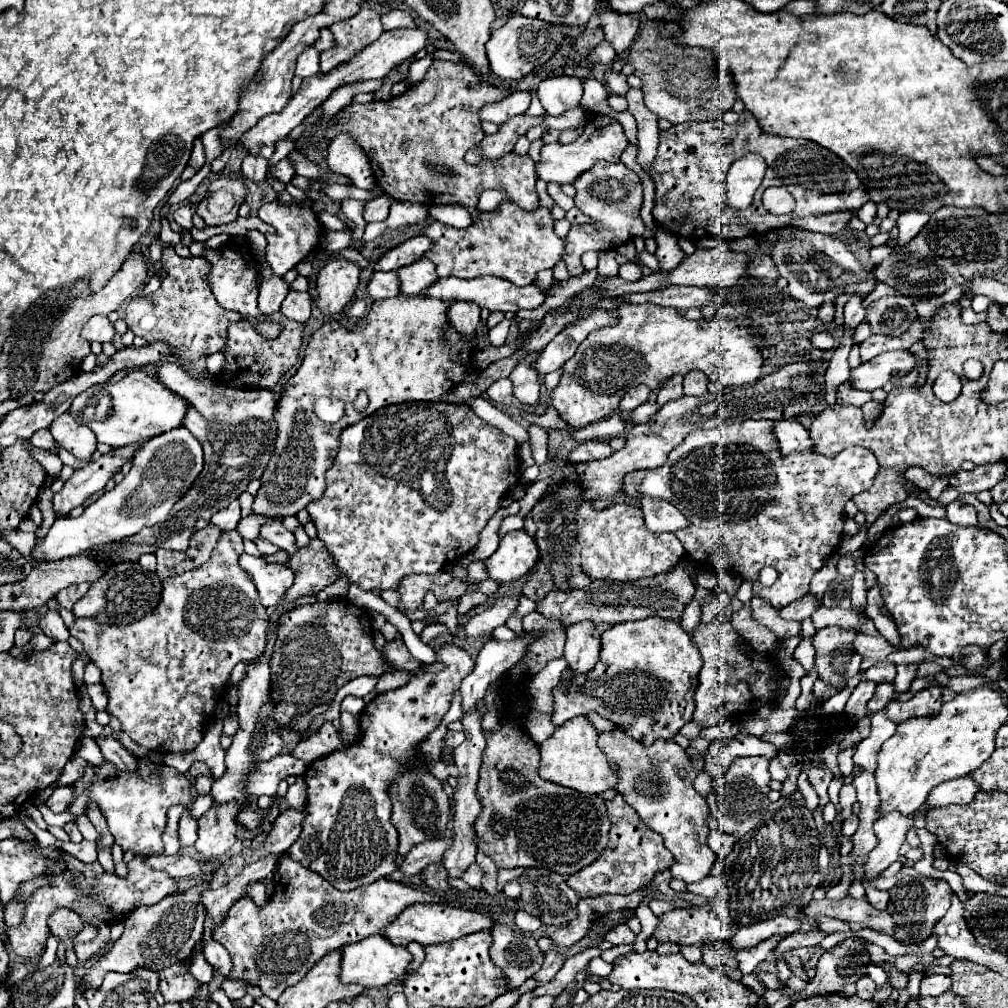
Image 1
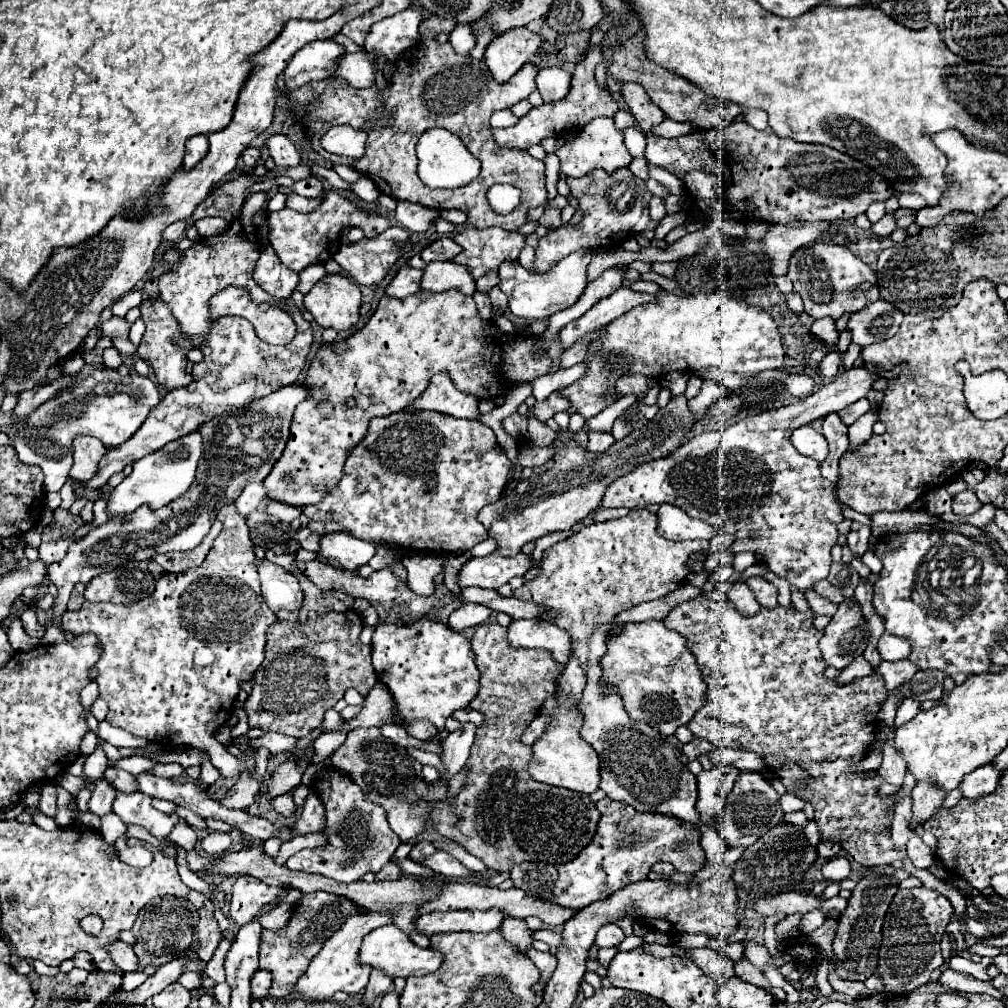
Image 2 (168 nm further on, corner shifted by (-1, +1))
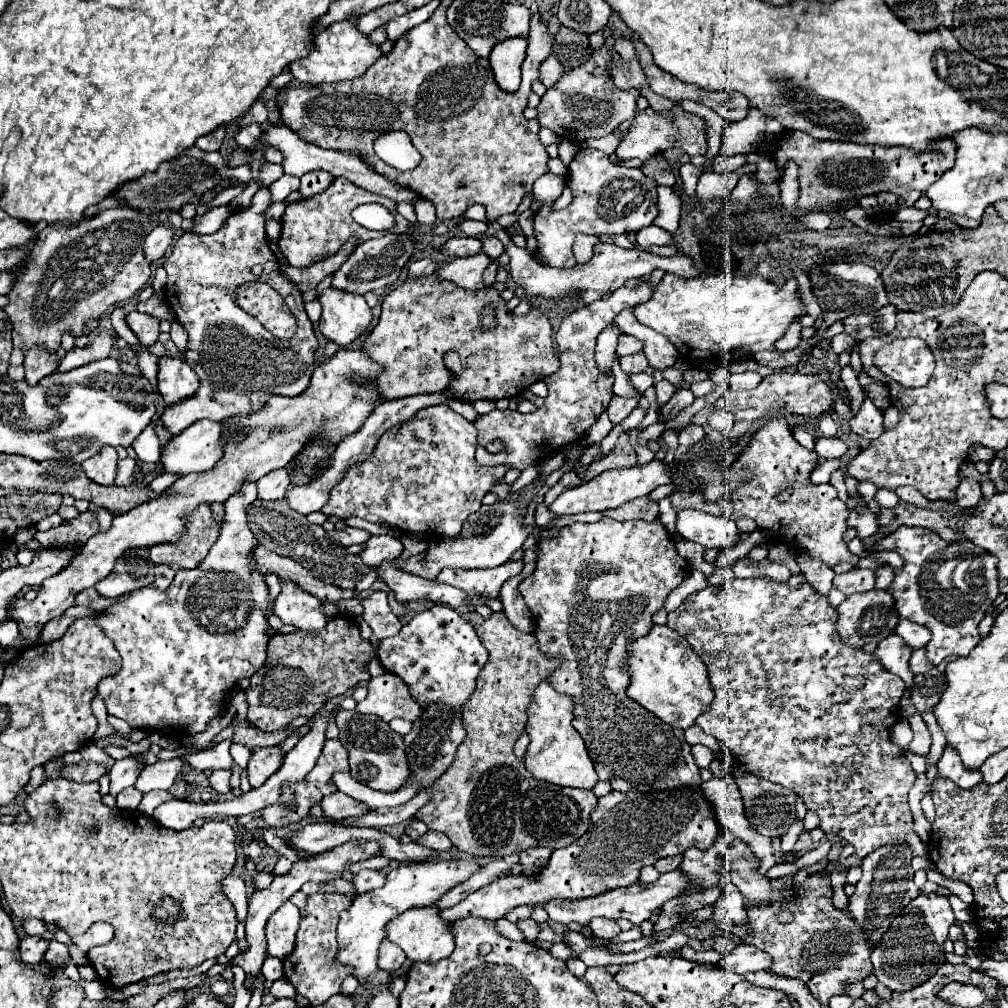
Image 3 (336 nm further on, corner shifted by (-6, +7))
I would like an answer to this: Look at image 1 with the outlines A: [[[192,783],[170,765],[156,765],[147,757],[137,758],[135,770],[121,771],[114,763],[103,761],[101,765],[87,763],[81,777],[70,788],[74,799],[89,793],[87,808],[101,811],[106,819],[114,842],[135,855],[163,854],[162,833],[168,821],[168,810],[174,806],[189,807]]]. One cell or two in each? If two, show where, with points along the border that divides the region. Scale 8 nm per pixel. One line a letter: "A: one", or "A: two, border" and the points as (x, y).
A: one

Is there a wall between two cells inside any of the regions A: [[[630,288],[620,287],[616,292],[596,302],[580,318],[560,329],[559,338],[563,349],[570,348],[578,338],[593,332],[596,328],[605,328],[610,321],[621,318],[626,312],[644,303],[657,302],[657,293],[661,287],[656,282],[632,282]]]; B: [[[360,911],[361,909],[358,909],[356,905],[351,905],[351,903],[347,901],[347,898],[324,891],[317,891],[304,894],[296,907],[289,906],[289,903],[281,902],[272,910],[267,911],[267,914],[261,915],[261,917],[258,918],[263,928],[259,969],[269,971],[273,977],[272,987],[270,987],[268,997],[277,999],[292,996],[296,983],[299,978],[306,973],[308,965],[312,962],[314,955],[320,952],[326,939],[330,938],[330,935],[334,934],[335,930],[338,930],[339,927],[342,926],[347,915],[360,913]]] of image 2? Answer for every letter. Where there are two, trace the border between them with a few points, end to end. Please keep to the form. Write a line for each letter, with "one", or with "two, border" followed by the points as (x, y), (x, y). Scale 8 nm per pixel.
A: two, border (630, 288), (634, 291), (656, 295)
B: two, border (293, 907), (292, 913), (283, 928), (276, 932), (263, 929)

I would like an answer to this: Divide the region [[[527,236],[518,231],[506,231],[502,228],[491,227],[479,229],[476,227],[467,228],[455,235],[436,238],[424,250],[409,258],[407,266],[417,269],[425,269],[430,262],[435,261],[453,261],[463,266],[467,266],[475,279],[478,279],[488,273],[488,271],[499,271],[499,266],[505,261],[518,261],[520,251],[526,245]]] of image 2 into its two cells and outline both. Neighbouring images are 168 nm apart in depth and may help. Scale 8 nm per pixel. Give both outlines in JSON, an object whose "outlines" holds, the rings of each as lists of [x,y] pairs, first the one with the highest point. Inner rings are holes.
{"outlines":[[[[498,227],[467,228],[452,237],[463,248],[453,262],[467,266],[475,279],[486,275],[488,271],[499,271],[502,262],[518,261],[527,238],[518,231],[506,231]]],[[[443,236],[441,239],[436,238],[424,250],[409,258],[407,266],[417,269],[425,269],[430,262],[435,261],[453,261],[454,257],[463,252],[462,246],[453,240],[453,237]]]]}

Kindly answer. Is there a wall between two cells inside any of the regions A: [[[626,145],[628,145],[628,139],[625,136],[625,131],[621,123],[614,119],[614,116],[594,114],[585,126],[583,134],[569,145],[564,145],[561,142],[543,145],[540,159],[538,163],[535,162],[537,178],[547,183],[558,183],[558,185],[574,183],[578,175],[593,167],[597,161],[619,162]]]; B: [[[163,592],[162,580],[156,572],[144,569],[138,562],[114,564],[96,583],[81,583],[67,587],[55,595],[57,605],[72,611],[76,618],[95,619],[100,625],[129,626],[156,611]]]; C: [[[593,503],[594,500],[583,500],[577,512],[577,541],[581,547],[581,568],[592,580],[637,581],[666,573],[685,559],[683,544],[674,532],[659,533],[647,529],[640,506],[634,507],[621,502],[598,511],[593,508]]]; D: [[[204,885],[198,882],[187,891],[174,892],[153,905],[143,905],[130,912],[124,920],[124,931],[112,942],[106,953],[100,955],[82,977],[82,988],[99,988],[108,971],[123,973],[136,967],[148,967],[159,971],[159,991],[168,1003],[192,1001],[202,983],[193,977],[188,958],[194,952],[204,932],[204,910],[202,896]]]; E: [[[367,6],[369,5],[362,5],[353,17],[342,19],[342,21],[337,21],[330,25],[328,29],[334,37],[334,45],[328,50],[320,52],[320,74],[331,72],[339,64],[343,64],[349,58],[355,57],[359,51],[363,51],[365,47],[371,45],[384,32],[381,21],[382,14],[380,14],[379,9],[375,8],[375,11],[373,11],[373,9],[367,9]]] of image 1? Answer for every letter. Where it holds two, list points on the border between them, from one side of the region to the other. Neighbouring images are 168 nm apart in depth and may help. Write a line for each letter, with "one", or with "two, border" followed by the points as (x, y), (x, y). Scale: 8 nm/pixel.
A: one
B: two, border (91, 584), (85, 594), (74, 603), (72, 610)
C: one
D: two, border (187, 959), (177, 960), (164, 966), (159, 971)
E: one

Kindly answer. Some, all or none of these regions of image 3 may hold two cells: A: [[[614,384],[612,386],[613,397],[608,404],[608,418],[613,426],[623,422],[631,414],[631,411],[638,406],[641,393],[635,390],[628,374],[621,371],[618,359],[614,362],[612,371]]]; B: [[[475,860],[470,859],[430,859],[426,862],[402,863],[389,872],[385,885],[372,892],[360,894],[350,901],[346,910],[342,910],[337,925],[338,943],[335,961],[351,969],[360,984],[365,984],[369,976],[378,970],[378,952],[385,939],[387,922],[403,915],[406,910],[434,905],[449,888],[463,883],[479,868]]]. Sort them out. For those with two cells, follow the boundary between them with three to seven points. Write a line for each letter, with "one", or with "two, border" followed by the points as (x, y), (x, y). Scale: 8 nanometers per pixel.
A: two, border (638, 393), (636, 396), (628, 397), (613, 395)
B: one

